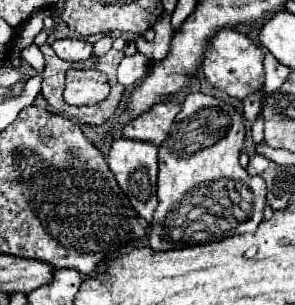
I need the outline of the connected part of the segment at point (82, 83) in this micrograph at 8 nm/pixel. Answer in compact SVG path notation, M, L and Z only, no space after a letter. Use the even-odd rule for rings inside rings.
M69 70L65 82L65 102L73 106L89 106L105 100L109 94L107 76L99 70Z

